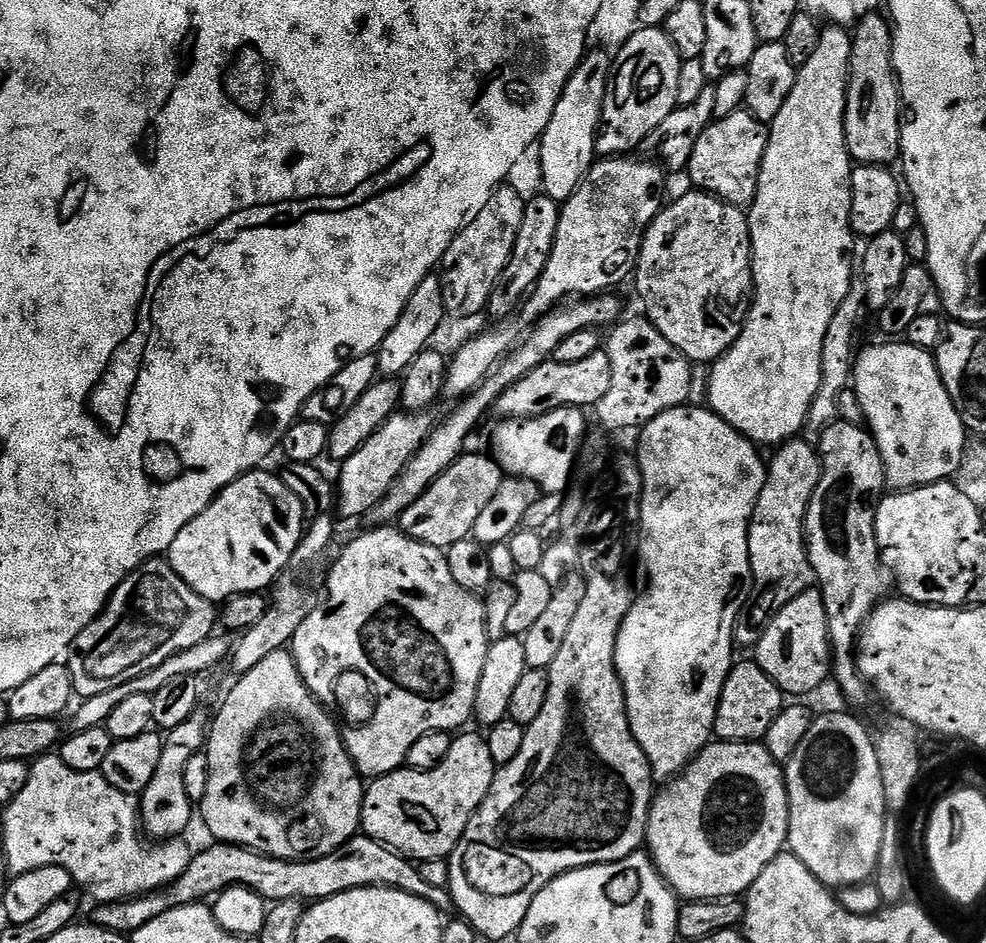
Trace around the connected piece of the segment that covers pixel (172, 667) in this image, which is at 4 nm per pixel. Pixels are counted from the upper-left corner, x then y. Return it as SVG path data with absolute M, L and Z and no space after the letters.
M213 634L208 639L198 642L194 646L190 646L190 650L182 650L178 654L174 654L170 658L166 658L166 662L162 662L154 670L146 670L138 678L134 678L130 682L126 682L122 686L114 686L114 690L106 690L102 694L94 694L93 696L83 697L76 708L76 713L68 720L67 731L69 733L81 732L82 730L90 730L107 725L110 714L114 714L114 709L121 702L126 702L126 698L134 698L134 694L146 694L153 697L156 692L160 691L164 685L174 680L174 678L182 678L183 675L199 677L200 672L208 672L215 664L220 664L229 659L230 656L230 640L224 634Z

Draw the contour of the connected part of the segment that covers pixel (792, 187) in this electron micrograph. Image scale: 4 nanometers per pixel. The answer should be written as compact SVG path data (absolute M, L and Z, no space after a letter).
M828 26L821 31L820 41L817 48L814 49L814 55L806 63L799 65L794 90L790 90L790 98L786 98L782 110L778 110L776 117L770 121L768 145L760 167L756 201L746 212L750 242L752 243L754 295L750 301L748 317L744 319L744 328L740 332L739 338L728 347L727 352L719 360L711 365L708 374L707 407L757 446L765 446L764 444L779 446L787 440L797 439L805 431L810 414L810 402L814 402L814 394L818 394L818 386L822 382L822 342L826 342L826 329L830 326L830 318L834 318L834 310L838 310L838 306L842 306L842 302L852 285L852 258L854 255L852 240L854 241L854 233L848 219L850 218L850 198L852 197L850 178L852 177L854 161L848 154L846 138L844 137L844 111L848 97L848 67L850 66L851 53L852 37L847 27Z

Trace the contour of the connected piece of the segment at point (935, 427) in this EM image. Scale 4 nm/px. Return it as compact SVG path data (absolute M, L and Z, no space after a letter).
M884 342L888 344L876 344L873 348L868 348L859 353L856 362L852 366L851 387L858 396L858 402L862 406L862 414L864 415L864 424L866 425L872 437L876 439L878 450L882 454L882 462L884 463L884 482L889 489L898 492L907 492L909 488L921 488L927 484L938 484L948 482L953 479L958 470L958 466L962 462L966 451L966 443L964 444L964 436L966 437L966 429L962 418L958 414L958 410L954 406L954 402L950 398L950 394L946 390L946 386L942 382L942 378L936 369L936 357L929 349L919 348L907 342Z

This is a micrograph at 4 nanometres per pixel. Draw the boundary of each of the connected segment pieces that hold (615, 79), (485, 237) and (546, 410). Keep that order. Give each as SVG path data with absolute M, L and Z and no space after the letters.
M637 27L633 35L618 48L614 56L614 67L608 82L608 93L604 99L602 127L596 137L596 155L600 158L624 158L636 147L643 145L648 136L668 117L676 107L678 98L678 74L682 61L676 47L664 33L663 28Z
M503 184L491 195L482 210L476 212L457 232L440 263L443 304L449 317L468 318L485 311L497 279L508 265L513 252L525 206L524 200L513 188Z
M601 350L582 358L582 362L558 362L549 359L539 364L526 378L514 382L497 398L494 412L500 420L529 420L550 414L559 408L591 409L610 390L610 358Z

